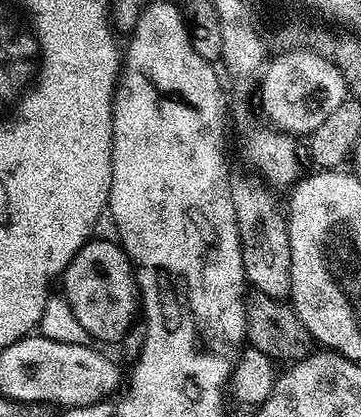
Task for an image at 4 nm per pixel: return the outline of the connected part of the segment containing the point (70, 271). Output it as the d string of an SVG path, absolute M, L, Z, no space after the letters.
M91 239L68 263L60 278L61 292L72 307L72 315L80 327L88 331L95 341L118 341L130 329L134 312L140 309L140 294L136 284L136 269L130 256L117 240L98 241Z

